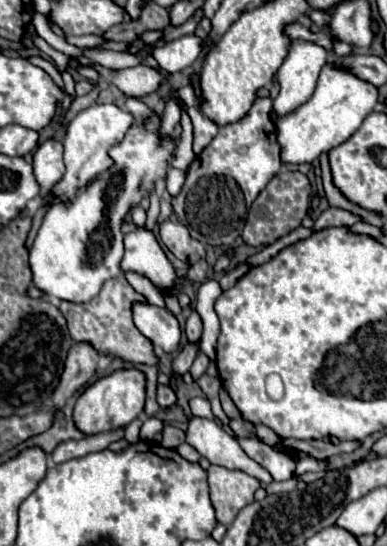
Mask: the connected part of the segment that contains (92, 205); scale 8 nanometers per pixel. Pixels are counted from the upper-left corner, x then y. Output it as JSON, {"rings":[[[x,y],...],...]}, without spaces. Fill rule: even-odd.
{"rings":[[[128,97],[126,109],[132,113],[134,123],[124,141],[108,151],[114,161],[112,167],[90,181],[72,201],[64,199],[54,203],[42,219],[38,235],[30,247],[30,267],[34,285],[46,291],[46,295],[84,303],[100,293],[104,281],[120,275],[120,261],[124,255],[120,231],[122,219],[128,211],[140,205],[142,197],[152,193],[158,181],[166,179],[178,137],[160,135],[158,129],[162,117],[142,99]]]}

